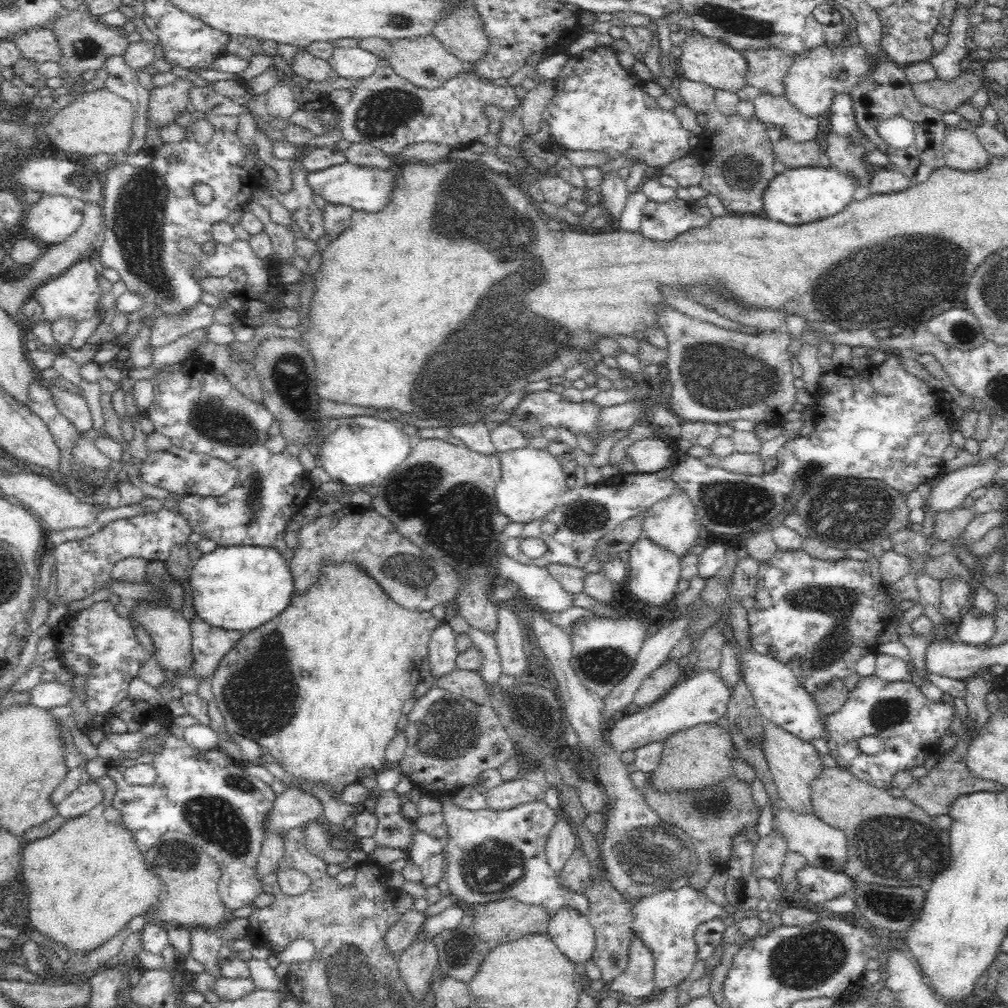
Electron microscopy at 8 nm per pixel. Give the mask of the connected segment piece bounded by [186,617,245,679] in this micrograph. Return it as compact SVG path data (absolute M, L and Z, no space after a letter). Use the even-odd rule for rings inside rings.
M200 617L190 620L190 626L192 666L186 674L196 679L212 678L222 657L228 654L245 632L210 626Z

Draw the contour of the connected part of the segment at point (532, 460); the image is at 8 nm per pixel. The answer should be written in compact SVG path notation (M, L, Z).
M529 444L497 452L501 468L501 481L496 484L495 499L502 514L514 522L530 522L545 517L556 508L559 496L567 486L564 471L555 456L547 449L535 449Z

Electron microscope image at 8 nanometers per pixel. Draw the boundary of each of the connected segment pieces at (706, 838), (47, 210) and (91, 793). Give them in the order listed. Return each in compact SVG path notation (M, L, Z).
M735 776L721 780L717 785L676 793L660 793L651 785L643 789L643 795L648 806L668 824L675 825L684 830L695 846L695 853L699 858L699 867L689 878L688 883L696 890L702 890L714 872L725 870L726 862L732 854L732 840L734 836L746 831L750 842L759 841L756 834L756 824L759 821L760 811L754 807L752 801L751 784L748 784Z
M42 194L42 200L28 206L18 231L44 244L62 243L82 225L86 203L78 198Z
M88 782L78 785L56 807L58 814L68 820L86 814L100 801L102 801L100 786L95 782Z

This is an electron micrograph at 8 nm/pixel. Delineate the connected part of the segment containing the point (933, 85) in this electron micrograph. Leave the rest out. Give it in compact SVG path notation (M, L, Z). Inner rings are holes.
M960 72L954 80L940 80L912 83L916 98L926 106L940 112L952 112L960 104L974 96L974 92L983 86L984 77L980 72Z

